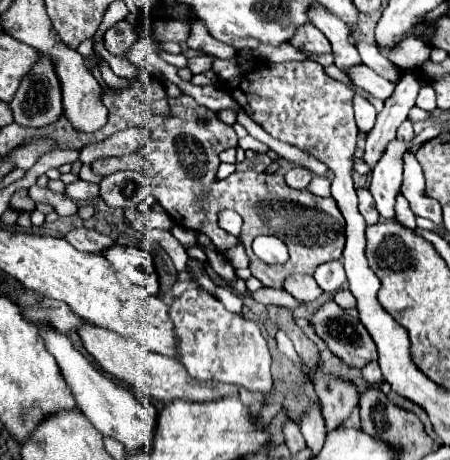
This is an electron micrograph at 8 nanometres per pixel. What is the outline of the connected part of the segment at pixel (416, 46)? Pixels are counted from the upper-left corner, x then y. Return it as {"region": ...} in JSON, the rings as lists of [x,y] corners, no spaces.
{"region":[[[409,37],[409,39],[405,39],[397,49],[393,49],[393,51],[383,51],[383,49],[379,49],[391,63],[395,63],[399,69],[411,69],[411,67],[421,67],[421,63],[425,61],[425,59],[429,59],[429,53],[431,53],[431,49],[425,45],[425,43],[421,43],[419,39],[415,39],[415,37]]]}

